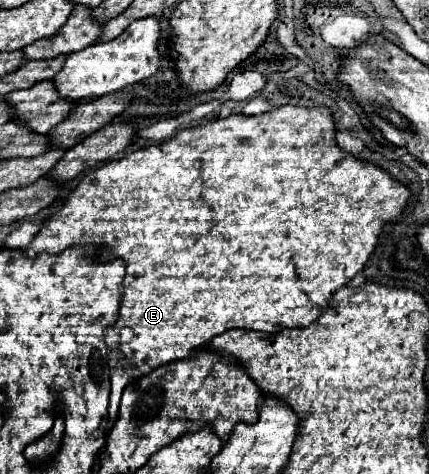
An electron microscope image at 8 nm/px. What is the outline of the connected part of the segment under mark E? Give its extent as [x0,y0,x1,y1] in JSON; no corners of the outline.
[25,107,409,423]

